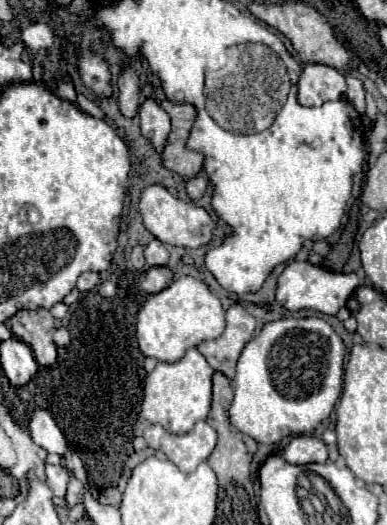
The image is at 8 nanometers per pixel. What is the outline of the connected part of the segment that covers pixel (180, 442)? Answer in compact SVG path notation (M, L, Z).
M197 422L187 434L169 434L163 426L145 428L143 438L153 450L161 450L183 472L193 472L215 448L217 432L207 422Z

